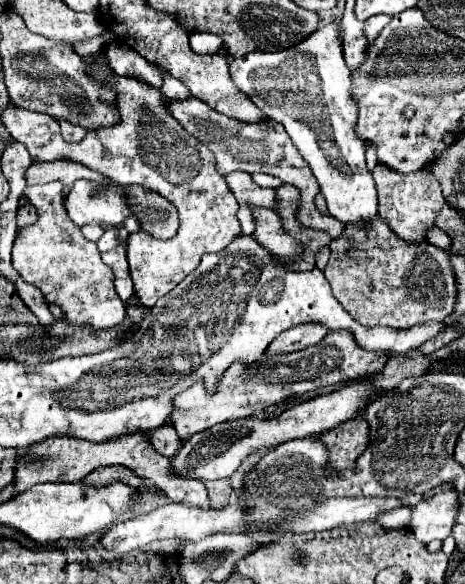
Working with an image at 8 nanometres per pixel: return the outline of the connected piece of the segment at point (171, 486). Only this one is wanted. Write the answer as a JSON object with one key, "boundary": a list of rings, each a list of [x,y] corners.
{"boundary":[[[130,434],[130,436],[114,438],[110,442],[82,442],[78,438],[46,438],[46,442],[40,442],[38,446],[28,446],[24,454],[26,458],[30,458],[30,454],[38,454],[42,462],[18,462],[16,492],[24,492],[38,482],[78,482],[84,480],[94,468],[120,464],[120,466],[128,466],[138,476],[156,484],[162,492],[166,492],[176,502],[186,502],[200,508],[208,506],[208,494],[204,482],[198,482],[196,478],[178,478],[178,474],[170,474],[168,458],[158,454],[154,446],[144,438],[144,434]]]}

